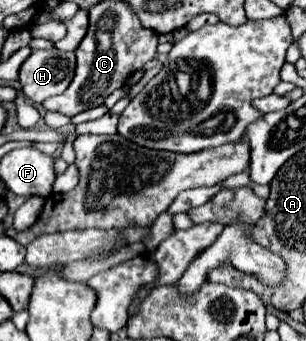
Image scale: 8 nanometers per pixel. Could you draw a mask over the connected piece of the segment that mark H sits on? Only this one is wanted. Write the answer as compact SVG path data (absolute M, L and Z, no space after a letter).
M58 49L34 51L20 67L22 91L30 101L42 103L48 97L66 91L74 77L74 69L74 53L62 53Z

